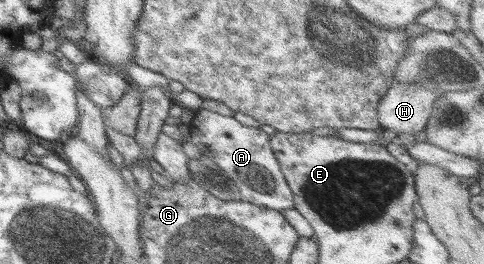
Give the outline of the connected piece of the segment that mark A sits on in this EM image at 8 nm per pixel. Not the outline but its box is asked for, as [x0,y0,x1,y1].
[187,109,293,212]

